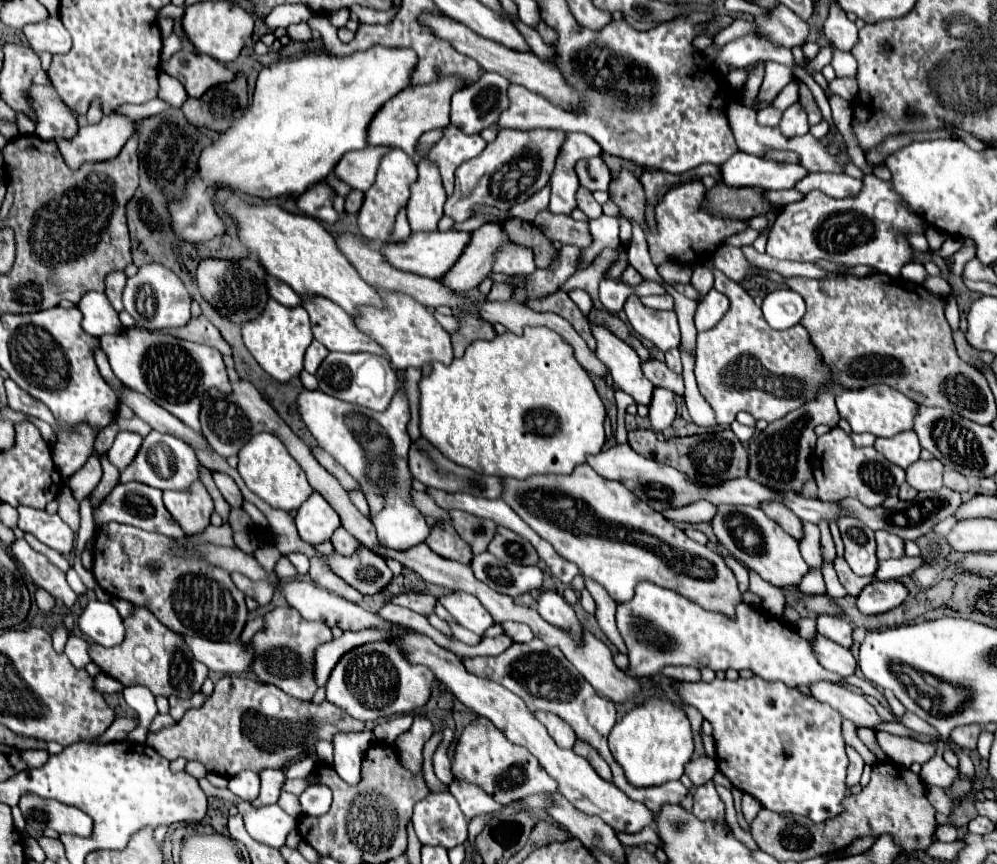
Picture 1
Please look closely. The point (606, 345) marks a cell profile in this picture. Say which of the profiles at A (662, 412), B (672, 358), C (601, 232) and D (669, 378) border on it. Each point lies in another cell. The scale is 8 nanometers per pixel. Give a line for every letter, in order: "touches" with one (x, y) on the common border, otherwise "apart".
A: touches (650, 395)
B: apart
C: apart
D: touches (645, 375)

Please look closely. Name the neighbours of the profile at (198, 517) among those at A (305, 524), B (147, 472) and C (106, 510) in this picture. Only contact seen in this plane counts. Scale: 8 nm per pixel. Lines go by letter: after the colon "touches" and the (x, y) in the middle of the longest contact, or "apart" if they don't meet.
A: apart
B: touches (181, 489)
C: touches (172, 515)

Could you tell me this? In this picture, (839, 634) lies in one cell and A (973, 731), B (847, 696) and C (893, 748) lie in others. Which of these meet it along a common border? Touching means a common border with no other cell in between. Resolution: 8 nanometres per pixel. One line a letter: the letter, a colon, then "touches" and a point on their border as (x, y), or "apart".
A: apart
B: apart
C: apart

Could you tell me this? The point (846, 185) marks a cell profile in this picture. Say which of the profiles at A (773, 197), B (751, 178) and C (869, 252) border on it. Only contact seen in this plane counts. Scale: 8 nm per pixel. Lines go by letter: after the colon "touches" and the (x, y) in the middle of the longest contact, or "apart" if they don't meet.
A: touches (798, 191)
B: touches (800, 180)
C: touches (833, 196)

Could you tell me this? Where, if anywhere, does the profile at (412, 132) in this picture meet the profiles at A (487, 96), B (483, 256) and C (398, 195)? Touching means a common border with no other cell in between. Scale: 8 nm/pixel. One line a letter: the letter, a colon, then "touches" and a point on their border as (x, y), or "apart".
A: touches (450, 103)
B: apart
C: touches (404, 152)

